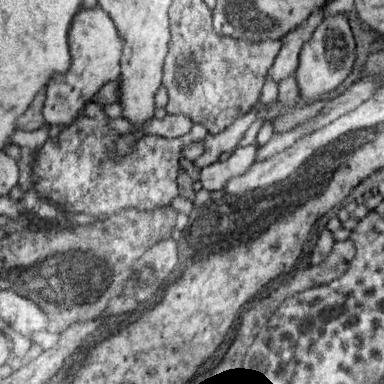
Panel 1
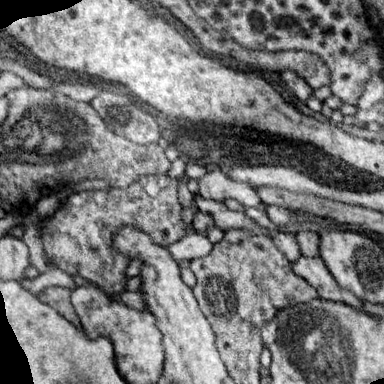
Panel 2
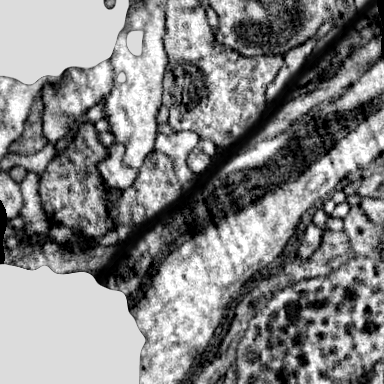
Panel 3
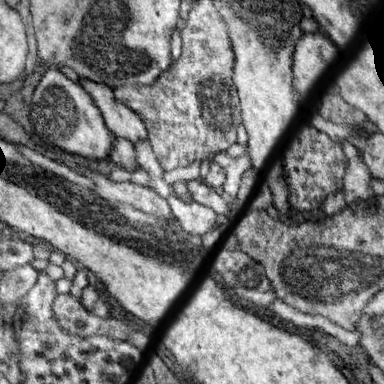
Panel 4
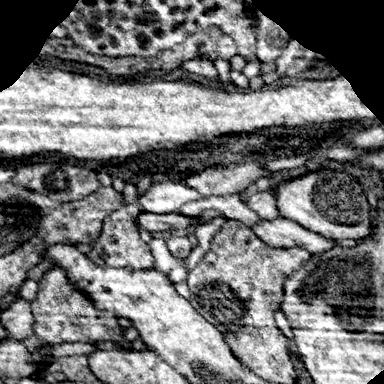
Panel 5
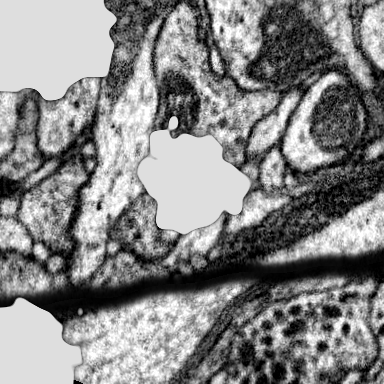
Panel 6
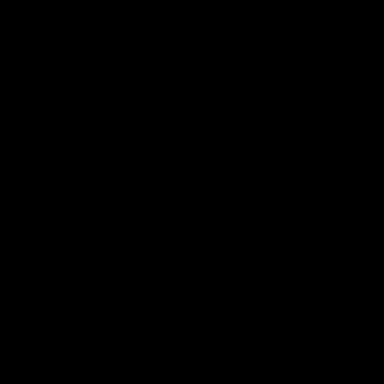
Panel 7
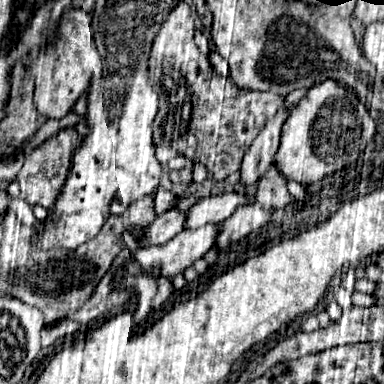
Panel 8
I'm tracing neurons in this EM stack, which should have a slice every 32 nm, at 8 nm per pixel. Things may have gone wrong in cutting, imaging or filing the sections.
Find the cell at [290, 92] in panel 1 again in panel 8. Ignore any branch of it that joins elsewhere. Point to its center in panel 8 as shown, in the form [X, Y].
[272, 190]

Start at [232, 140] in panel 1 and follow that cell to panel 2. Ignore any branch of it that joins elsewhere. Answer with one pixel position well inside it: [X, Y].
[225, 218]

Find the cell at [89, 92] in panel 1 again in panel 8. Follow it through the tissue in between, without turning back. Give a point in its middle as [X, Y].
[64, 73]

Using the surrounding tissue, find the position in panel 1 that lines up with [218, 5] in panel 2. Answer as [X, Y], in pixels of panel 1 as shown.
[273, 349]

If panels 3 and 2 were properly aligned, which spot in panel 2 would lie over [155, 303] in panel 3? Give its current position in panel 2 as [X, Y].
[132, 76]

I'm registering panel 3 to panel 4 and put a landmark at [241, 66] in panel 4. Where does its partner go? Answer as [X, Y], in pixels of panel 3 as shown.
[155, 50]

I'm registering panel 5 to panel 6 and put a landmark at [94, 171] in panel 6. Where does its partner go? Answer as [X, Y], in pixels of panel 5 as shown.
[120, 315]

